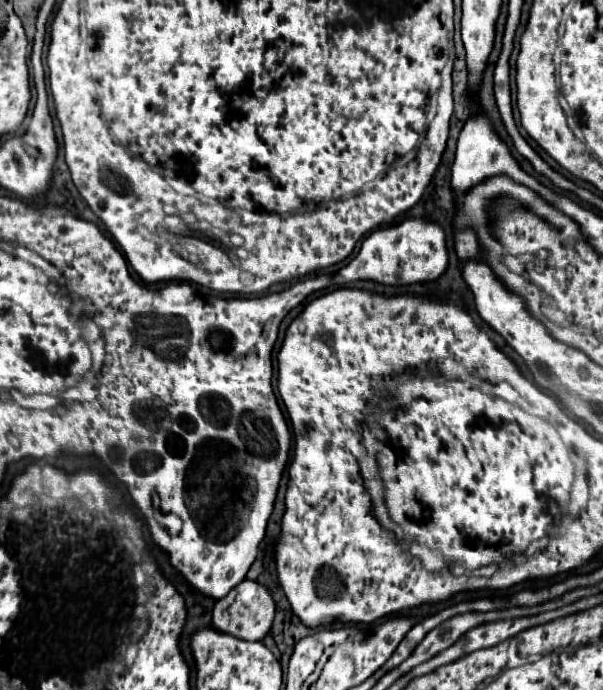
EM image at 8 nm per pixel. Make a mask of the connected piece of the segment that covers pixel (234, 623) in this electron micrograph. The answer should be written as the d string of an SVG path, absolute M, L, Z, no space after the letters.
M243 580L223 600L215 602L211 624L217 632L235 636L239 640L261 642L269 634L269 630L273 626L273 618L275 618L275 602L273 602L271 594L261 584L257 584L253 580Z

